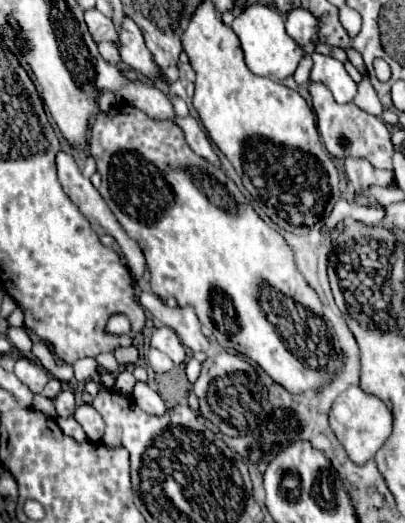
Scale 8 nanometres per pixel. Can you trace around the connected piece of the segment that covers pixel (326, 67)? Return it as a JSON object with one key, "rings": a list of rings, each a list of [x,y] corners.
{"rings":[[[312,53],[312,59],[314,59],[314,67],[310,73],[310,81],[326,85],[332,91],[336,103],[350,103],[356,95],[356,83],[346,73],[344,65],[320,53]]]}

